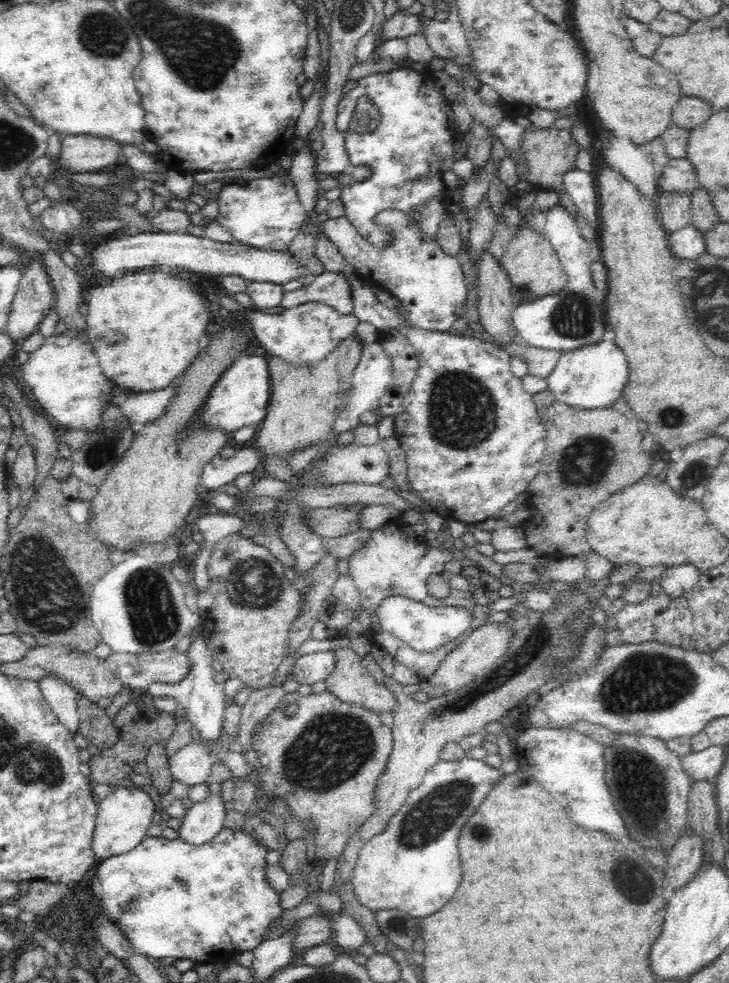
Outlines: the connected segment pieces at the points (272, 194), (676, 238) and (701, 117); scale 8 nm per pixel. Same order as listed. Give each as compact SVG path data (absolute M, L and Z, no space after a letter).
M288 175L245 180L228 180L218 193L220 214L215 219L237 243L260 250L287 251L307 219L293 179Z
M692 224L668 234L667 238L674 260L694 260L706 253L705 234Z
M682 96L672 110L671 124L692 130L708 120L712 113L712 106L708 101L698 97Z

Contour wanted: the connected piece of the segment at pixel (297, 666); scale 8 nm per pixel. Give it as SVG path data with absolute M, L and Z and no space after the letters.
M327 650L302 655L295 660L291 676L300 685L313 685L326 681L334 671L334 664L336 664L334 651Z

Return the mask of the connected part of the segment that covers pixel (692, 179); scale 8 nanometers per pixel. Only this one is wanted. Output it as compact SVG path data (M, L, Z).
M687 157L669 159L657 183L662 192L691 193L698 186L696 169Z

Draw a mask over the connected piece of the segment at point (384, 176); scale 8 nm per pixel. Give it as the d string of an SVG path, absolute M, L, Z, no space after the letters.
M404 65L398 67L396 70L391 70L385 73L369 74L368 76L362 77L358 80L356 87L348 91L338 103L337 114L336 114L336 128L344 133L346 145L346 151L350 155L350 165L364 165L372 169L372 176L364 182L358 182L355 186L350 185L342 189L342 194L340 200L342 200L343 206L345 207L345 214L350 220L350 223L358 230L358 233L364 237L369 244L374 245L376 248L386 248L386 246L391 244L393 238L391 234L387 234L384 228L380 227L380 224L374 222L374 217L384 210L398 210L403 211L405 214L411 214L413 216L420 216L422 214L422 208L426 206L426 202L432 197L438 197L443 203L446 203L451 197L454 191L458 188L464 188L466 184L466 178L459 178L454 171L452 171L452 165L458 159L466 158L468 145L465 141L464 133L460 132L456 126L456 118L454 117L454 111L449 102L444 98L440 89L436 86L433 81L431 73L423 73L422 69L413 65Z

